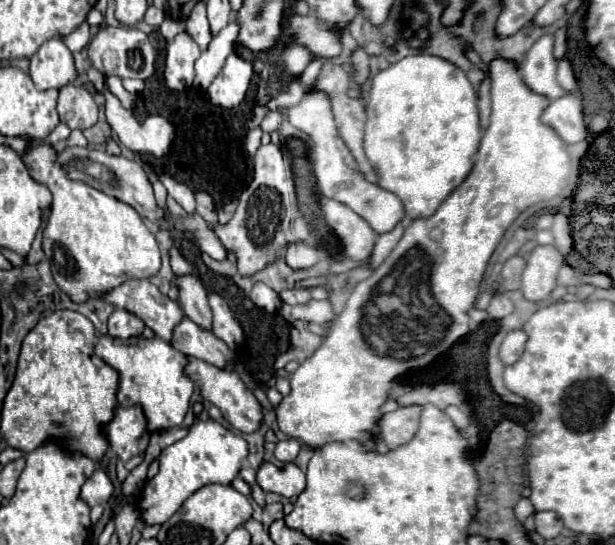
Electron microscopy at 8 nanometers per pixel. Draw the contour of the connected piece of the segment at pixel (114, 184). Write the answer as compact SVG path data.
M65 147L63 151L57 151L55 163L59 167L63 167L63 171L67 173L67 177L75 179L75 181L83 181L127 205L131 205L141 217L149 219L151 223L161 225L163 223L163 211L155 205L155 197L153 197L153 189L151 183L145 175L145 171L141 169L139 163L125 159L123 155L109 155L101 149L91 149L91 147Z

